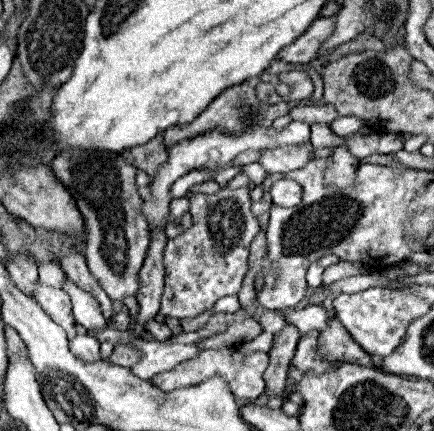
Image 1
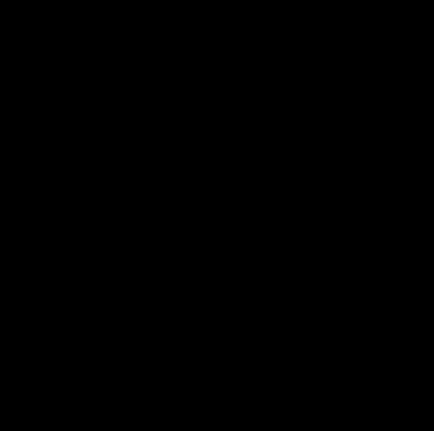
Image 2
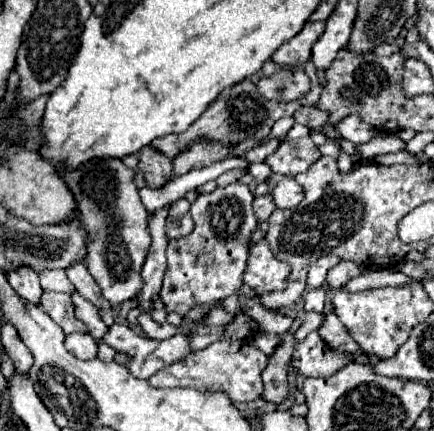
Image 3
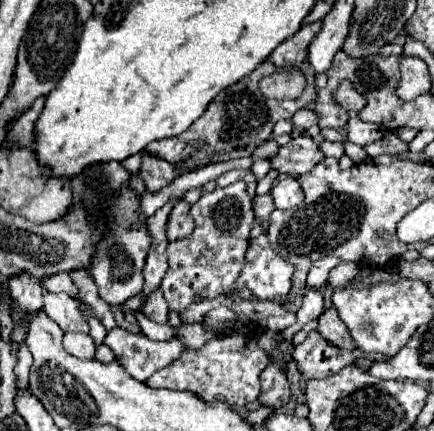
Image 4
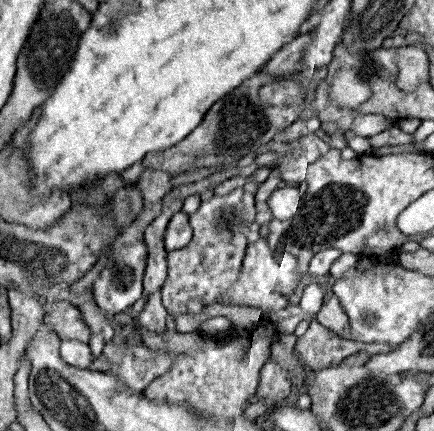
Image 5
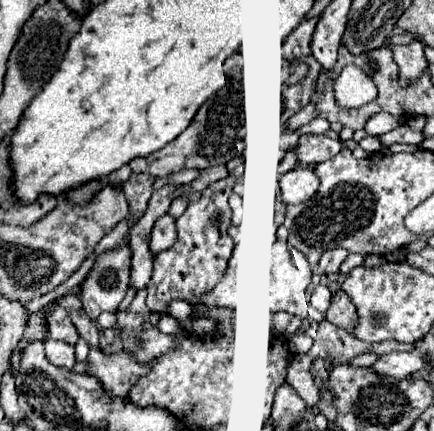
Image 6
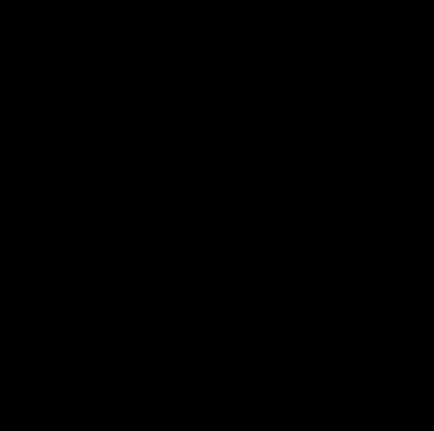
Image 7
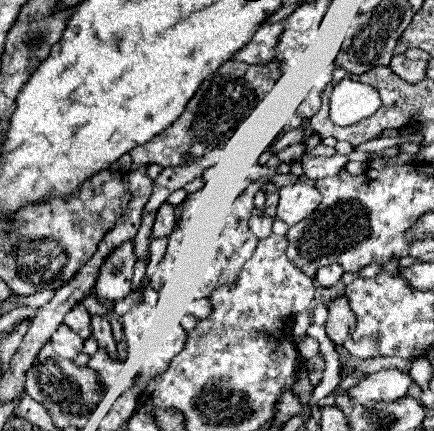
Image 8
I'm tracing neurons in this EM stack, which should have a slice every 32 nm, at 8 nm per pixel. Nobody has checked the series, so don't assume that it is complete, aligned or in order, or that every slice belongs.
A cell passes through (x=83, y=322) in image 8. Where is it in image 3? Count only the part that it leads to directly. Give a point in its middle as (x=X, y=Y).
(x=59, y=306)

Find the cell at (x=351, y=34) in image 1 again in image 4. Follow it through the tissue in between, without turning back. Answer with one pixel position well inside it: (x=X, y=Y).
(x=335, y=26)

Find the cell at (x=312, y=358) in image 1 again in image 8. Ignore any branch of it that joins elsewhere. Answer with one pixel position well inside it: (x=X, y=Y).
(x=377, y=364)

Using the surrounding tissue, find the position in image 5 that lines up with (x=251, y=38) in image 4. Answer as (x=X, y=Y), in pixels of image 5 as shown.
(x=250, y=47)

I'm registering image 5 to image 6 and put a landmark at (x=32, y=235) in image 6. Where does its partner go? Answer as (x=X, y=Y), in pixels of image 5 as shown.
(x=47, y=235)

